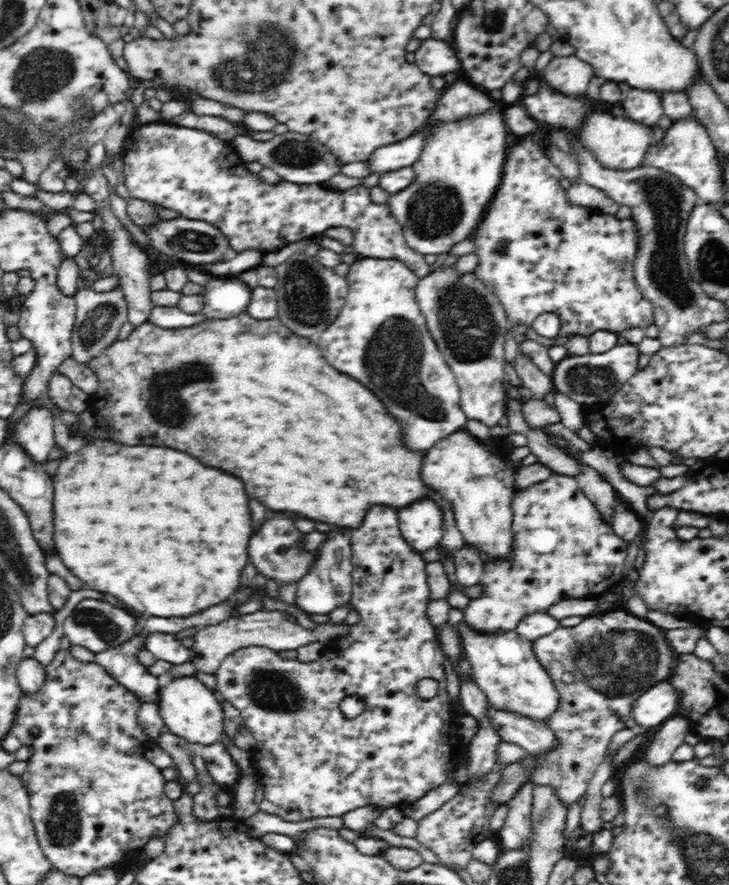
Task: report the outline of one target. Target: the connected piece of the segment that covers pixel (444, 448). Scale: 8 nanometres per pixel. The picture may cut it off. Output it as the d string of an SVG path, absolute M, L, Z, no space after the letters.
M467 430L456 431L447 438L439 441L432 449L427 450L422 466L422 480L428 489L432 489L438 501L444 500L452 505L454 520L458 530L464 537L464 542L470 547L476 547L483 561L490 560L498 562L504 560L513 545L512 502L516 492L516 471L508 466L498 457L486 444L481 444Z

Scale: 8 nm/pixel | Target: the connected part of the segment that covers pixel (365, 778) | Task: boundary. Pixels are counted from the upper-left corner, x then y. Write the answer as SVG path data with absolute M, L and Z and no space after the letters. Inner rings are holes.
M370 506L366 512L366 518L362 524L350 532L350 544L353 554L353 588L350 605L360 614L360 623L351 625L346 635L340 636L344 643L344 650L338 656L338 660L328 660L322 655L314 662L298 662L295 658L282 658L276 650L265 646L246 646L240 650L234 650L230 656L222 660L222 664L214 670L216 680L217 695L220 699L230 702L242 715L242 722L246 729L254 736L255 744L250 750L254 766L258 771L259 783L263 786L264 798L259 804L259 810L276 814L286 820L286 822L300 822L308 818L324 818L324 816L342 816L363 806L376 805L377 807L401 807L426 796L426 793L444 784L446 780L452 778L456 764L465 754L466 743L458 734L459 715L450 705L450 697L446 691L446 672L444 671L443 650L437 640L437 633L434 625L430 622L426 614L427 604L431 601L430 587L427 583L427 573L421 553L411 547L406 539L402 537L399 529L398 513L394 508L388 506ZM422 678L432 678L438 681L436 695L431 699L422 699L416 693L418 682ZM344 696L357 696L366 705L364 712L356 718L345 718L340 711L340 702Z

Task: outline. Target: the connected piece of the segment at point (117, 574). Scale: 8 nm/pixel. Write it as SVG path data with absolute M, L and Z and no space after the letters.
M94 440L58 464L54 476L56 552L66 568L86 582L88 588L108 590L118 600L128 600L128 606L136 612L188 618L228 600L240 586L240 576L248 562L250 536L252 518L242 480L202 466L184 452L162 446L124 446L110 440Z

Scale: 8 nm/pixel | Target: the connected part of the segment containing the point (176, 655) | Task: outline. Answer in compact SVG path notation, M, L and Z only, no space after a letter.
M154 633L144 638L144 648L173 665L181 665L193 659L193 649L186 649L175 634Z

